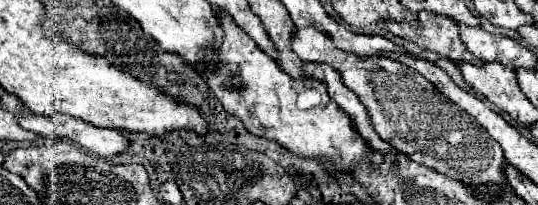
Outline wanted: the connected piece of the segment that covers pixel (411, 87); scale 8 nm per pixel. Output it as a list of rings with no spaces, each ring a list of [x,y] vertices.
[[[314,27],[296,29],[290,41],[294,53],[302,61],[332,65],[342,75],[344,85],[352,89],[368,109],[370,121],[380,139],[388,143],[404,139],[404,149],[398,151],[406,153],[412,161],[478,187],[486,183],[506,185],[502,175],[504,155],[500,145],[478,125],[474,117],[442,95],[428,79],[418,75],[418,71],[392,57],[378,55],[378,59],[358,59],[358,55],[346,55],[346,51],[338,51],[338,47],[334,47],[332,41]]]

